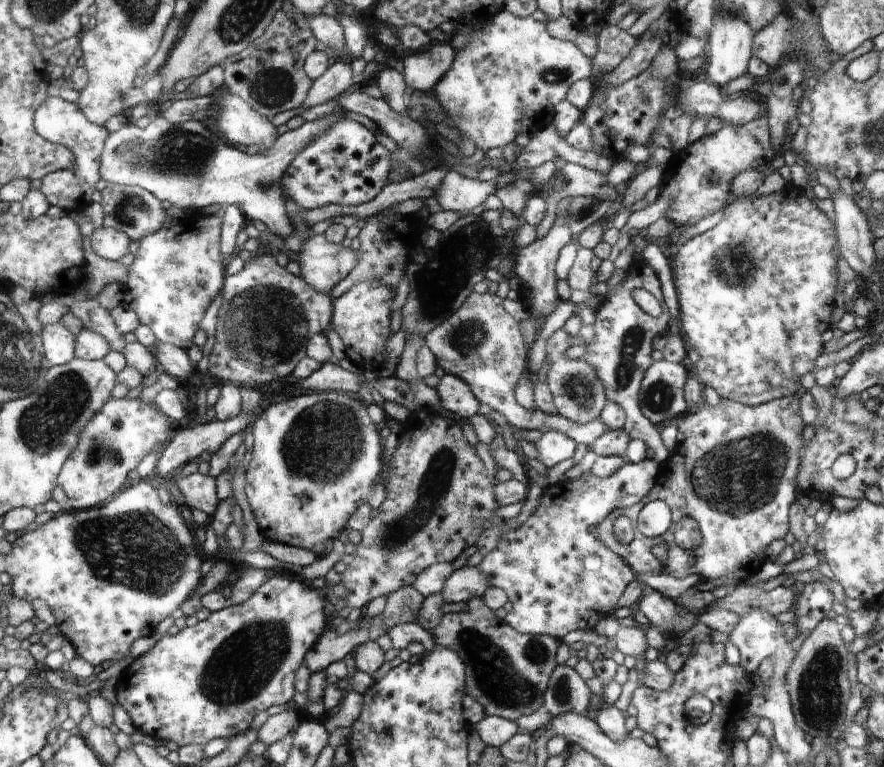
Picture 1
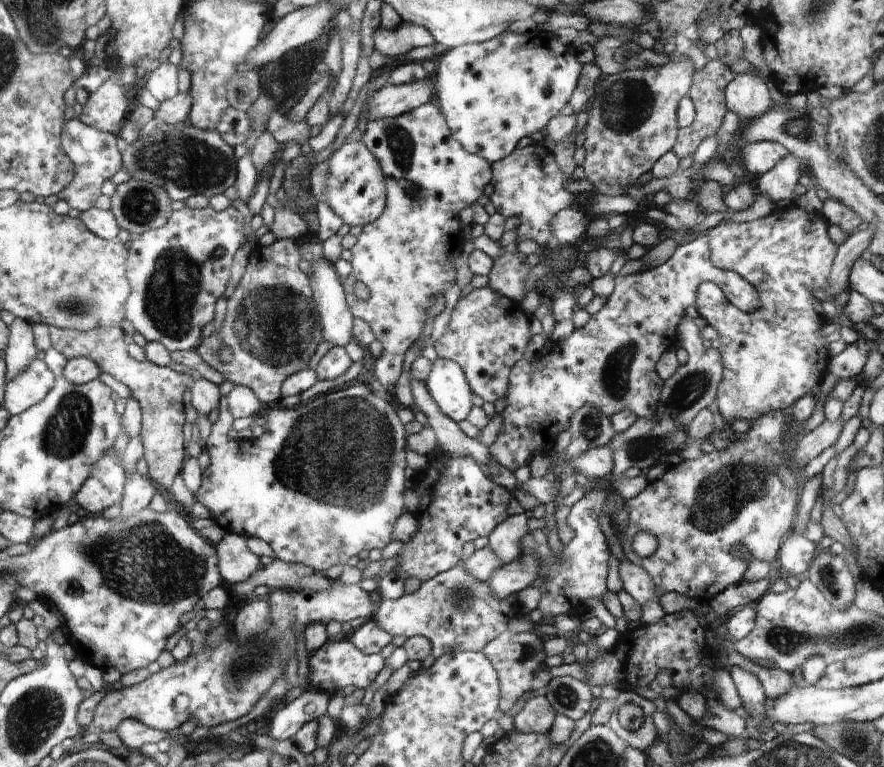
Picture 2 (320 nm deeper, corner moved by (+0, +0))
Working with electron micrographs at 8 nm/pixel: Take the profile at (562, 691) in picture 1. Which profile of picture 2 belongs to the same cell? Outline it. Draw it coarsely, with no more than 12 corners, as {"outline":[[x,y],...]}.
{"outline":[[572,676],[550,680],[544,696],[574,722],[597,703],[589,685]]}

